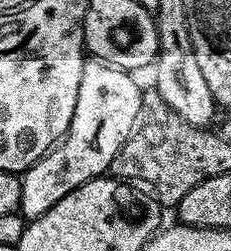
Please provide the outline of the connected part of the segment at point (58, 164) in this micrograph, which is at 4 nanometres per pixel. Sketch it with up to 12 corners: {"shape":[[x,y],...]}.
{"shape":[[87,58],[73,122],[22,173],[32,220],[110,173],[143,108],[126,68]]}

